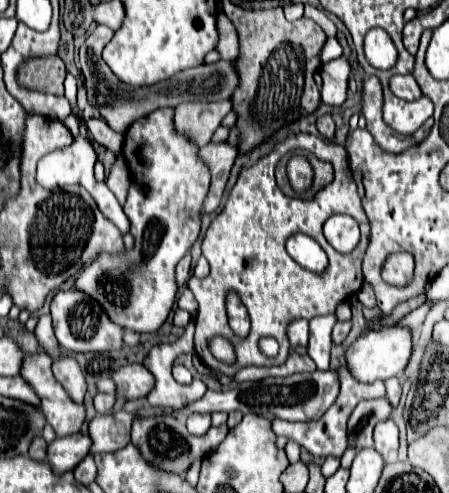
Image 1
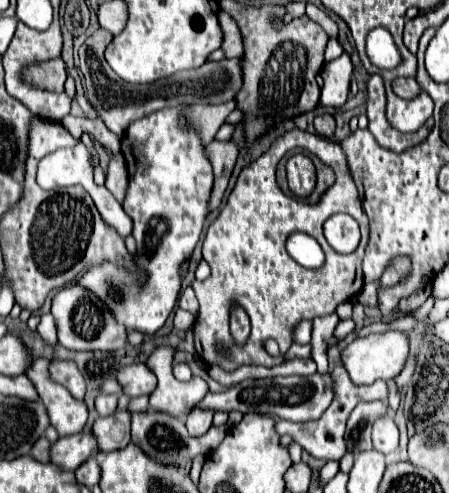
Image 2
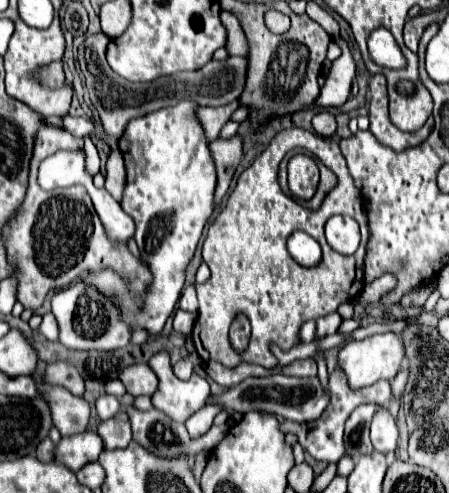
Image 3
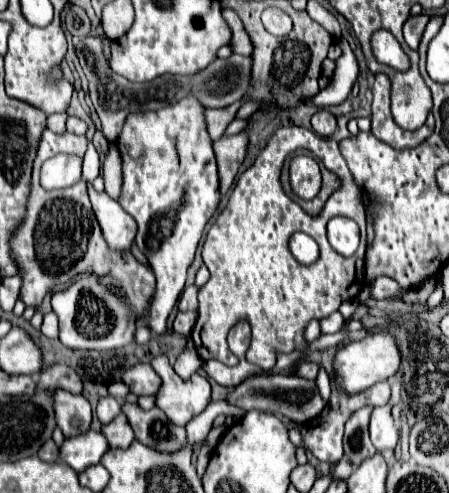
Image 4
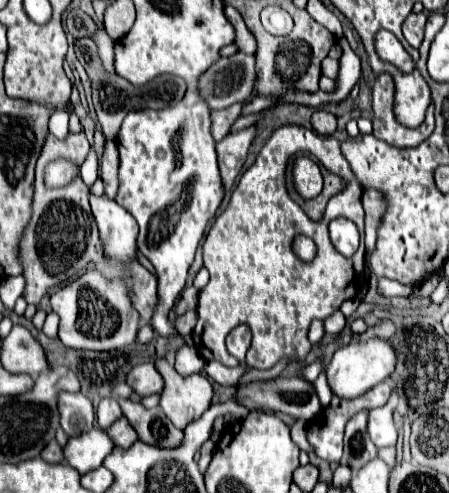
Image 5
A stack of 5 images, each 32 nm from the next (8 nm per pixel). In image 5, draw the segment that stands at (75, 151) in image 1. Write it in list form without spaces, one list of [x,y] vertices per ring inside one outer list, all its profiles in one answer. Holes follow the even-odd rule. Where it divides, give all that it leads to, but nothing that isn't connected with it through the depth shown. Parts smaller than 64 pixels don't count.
[[[64,158],[48,162],[44,168],[44,184],[48,186],[64,186],[76,176],[78,176],[78,164]]]

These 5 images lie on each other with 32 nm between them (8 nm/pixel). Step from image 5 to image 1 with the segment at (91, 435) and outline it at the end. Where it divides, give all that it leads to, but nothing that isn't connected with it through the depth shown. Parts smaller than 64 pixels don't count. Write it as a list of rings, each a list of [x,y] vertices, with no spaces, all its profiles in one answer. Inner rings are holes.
[[[84,432],[56,438],[46,448],[46,460],[52,466],[52,472],[62,474],[72,470],[88,452],[90,452],[90,436]]]

